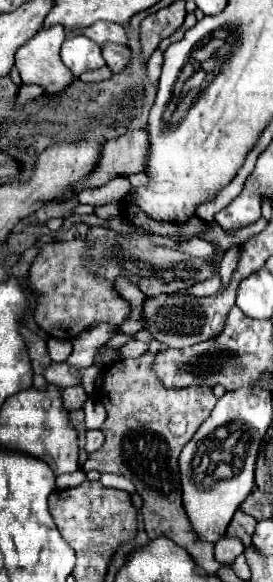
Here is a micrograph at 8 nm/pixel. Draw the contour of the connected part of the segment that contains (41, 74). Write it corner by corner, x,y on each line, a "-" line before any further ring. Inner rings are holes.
62,26
40,30
16,52
16,68
22,84
38,84
56,94
74,82
74,74
60,60
60,46
66,34

